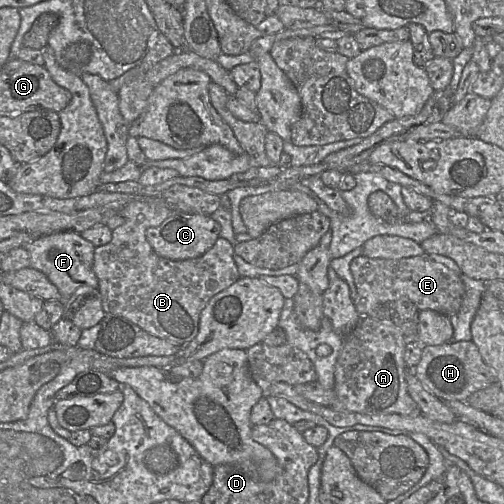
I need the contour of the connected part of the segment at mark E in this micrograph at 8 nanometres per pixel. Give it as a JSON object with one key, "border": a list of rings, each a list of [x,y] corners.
{"border":[[[426,253],[401,259],[359,256],[351,261],[350,271],[357,289],[353,304],[361,316],[366,316],[381,304],[408,298],[419,311],[433,310],[449,317],[459,311],[465,295],[461,278]]]}

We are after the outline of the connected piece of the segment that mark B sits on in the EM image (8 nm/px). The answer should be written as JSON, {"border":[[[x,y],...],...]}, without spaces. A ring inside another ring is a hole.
{"border":[[[134,199],[126,204],[122,208],[125,222],[112,230],[109,243],[95,247],[92,268],[98,279],[98,292],[106,314],[122,316],[147,333],[182,347],[197,335],[200,313],[208,301],[236,282],[240,275],[233,259],[234,245],[225,238],[218,237],[207,252],[193,259],[174,261],[156,254],[146,239],[146,230],[160,225],[171,214],[172,209],[164,200]]]}

